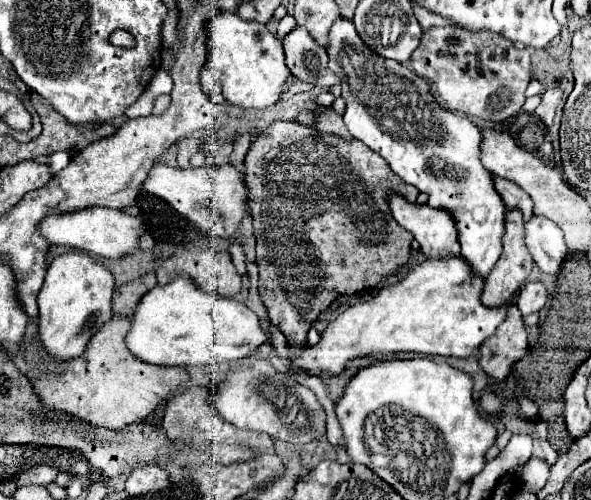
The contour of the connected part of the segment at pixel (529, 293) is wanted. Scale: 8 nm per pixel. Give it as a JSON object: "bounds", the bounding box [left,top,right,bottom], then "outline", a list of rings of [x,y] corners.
{"bounds":[516,282,548,316],"outline":[[[526,282],[522,288],[520,288],[520,294],[518,294],[518,300],[516,300],[516,306],[520,308],[522,316],[530,314],[530,312],[538,312],[544,308],[548,300],[548,292],[544,288],[542,282]]]}

